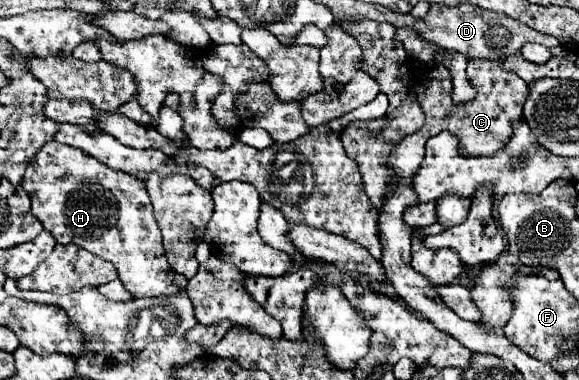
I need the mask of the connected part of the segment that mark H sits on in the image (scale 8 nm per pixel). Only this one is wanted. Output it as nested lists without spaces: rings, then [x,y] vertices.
[[[49,142],[27,166],[27,172],[23,176],[23,188],[31,196],[31,212],[43,224],[43,228],[51,232],[59,244],[77,244],[79,248],[85,248],[95,256],[113,262],[119,280],[133,294],[133,298],[165,296],[185,290],[187,278],[183,278],[183,274],[173,272],[171,266],[167,264],[159,226],[153,216],[145,182],[139,180],[137,176],[111,170],[109,166],[103,166],[99,160],[87,156],[79,148]]]

